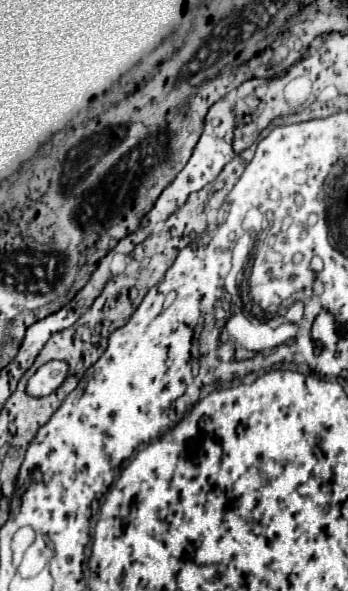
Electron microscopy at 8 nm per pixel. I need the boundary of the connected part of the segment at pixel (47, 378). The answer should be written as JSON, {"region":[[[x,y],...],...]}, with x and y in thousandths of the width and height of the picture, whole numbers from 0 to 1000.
{"region":[[[149,609],[132,613],[126,619],[115,619],[98,636],[80,643],[75,650],[75,667],[115,673],[115,670],[138,670],[149,667],[190,640],[195,633],[195,616],[172,613],[172,609]]]}

